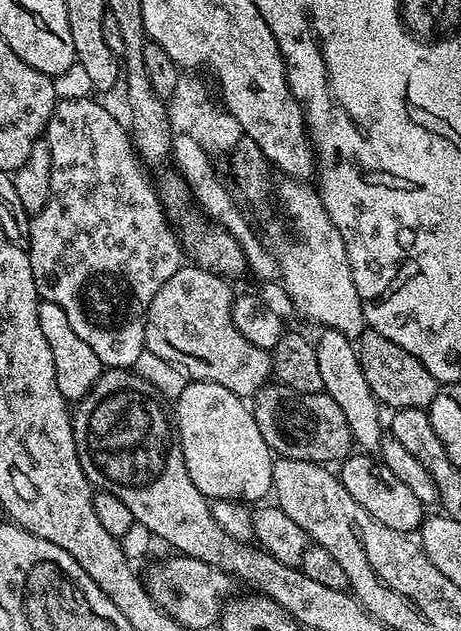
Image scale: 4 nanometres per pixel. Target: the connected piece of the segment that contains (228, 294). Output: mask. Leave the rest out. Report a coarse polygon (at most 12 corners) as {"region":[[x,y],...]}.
{"region":[[181,264],[158,287],[147,352],[252,399],[269,350],[234,327],[234,292]]}

